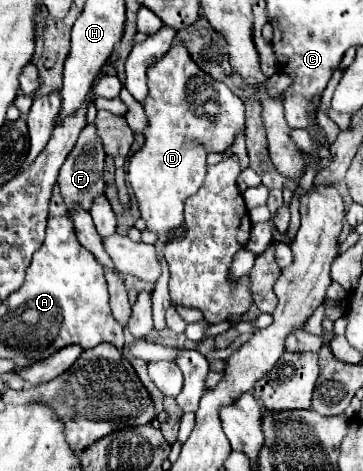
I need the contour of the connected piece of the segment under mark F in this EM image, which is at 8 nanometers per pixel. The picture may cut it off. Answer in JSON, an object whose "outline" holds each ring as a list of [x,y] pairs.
{"outline":[[[90,124],[80,132],[80,138],[78,138],[74,150],[70,152],[70,156],[66,158],[66,162],[60,168],[58,186],[60,186],[60,194],[64,198],[64,206],[68,208],[68,212],[72,212],[74,208],[84,208],[86,212],[90,212],[94,198],[104,194],[102,164],[104,164],[104,150],[102,150],[102,144],[96,136],[94,124]]]}

